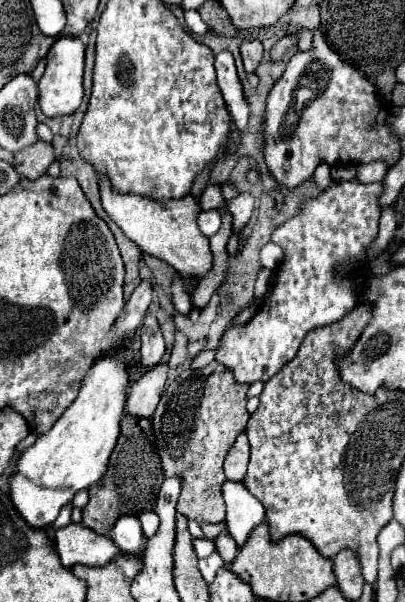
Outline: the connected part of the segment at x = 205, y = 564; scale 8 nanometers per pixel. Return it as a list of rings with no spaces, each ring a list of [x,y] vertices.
[[[214,551],[210,557],[198,561],[198,569],[200,569],[200,573],[202,573],[206,583],[211,583],[214,580],[214,575],[216,575],[216,571],[220,567],[226,567],[226,561],[220,557],[218,551]]]

